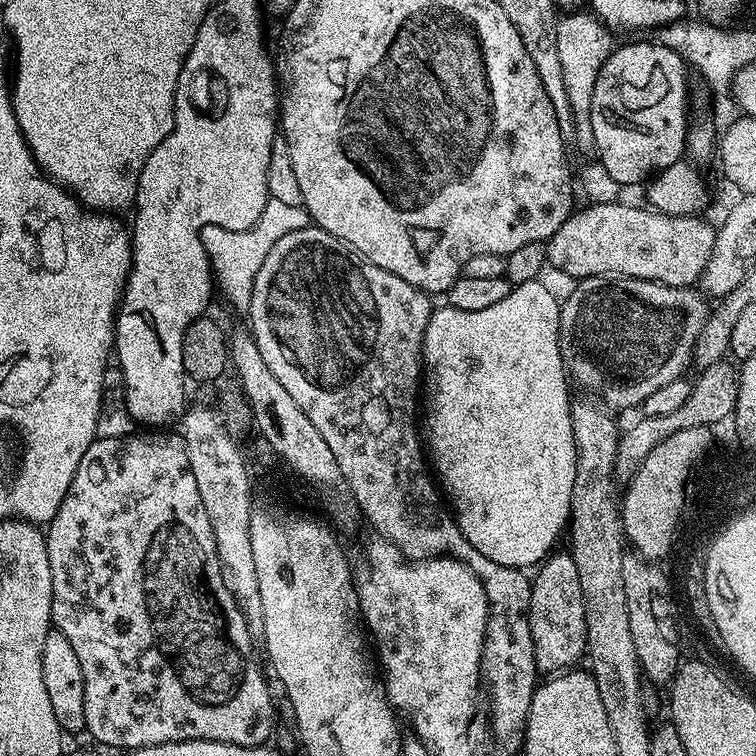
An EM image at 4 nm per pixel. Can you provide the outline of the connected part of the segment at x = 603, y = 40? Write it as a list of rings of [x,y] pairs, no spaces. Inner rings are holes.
[[[588,10],[564,14],[556,22],[558,59],[562,66],[562,82],[566,84],[566,98],[570,98],[574,141],[584,152],[595,149],[594,130],[590,126],[590,102],[594,96],[594,82],[606,58],[614,50],[613,33]]]

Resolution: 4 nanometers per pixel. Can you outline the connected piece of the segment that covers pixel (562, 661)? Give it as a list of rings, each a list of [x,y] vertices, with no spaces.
[[[556,550],[539,565],[537,576],[531,577],[530,606],[528,621],[530,622],[530,638],[534,642],[534,662],[540,674],[559,674],[571,669],[586,656],[588,639],[586,638],[586,606],[582,602],[582,582],[578,582],[578,566],[574,566],[571,551]]]

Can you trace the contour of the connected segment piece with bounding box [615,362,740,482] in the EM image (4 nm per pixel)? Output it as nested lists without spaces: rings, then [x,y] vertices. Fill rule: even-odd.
[[[721,362],[711,364],[709,368],[703,369],[699,373],[697,380],[691,381],[692,389],[690,398],[678,406],[678,410],[673,410],[671,414],[654,414],[653,416],[641,415],[640,420],[636,420],[627,429],[621,431],[618,450],[616,451],[616,470],[615,475],[621,481],[631,480],[636,468],[646,462],[650,450],[658,446],[658,442],[666,442],[666,438],[678,434],[678,430],[690,430],[694,426],[712,428],[720,424],[724,419],[731,417],[736,411],[736,399],[738,398],[738,368],[735,363]]]

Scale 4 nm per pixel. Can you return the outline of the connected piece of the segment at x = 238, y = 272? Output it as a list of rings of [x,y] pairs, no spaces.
[[[269,198],[259,216],[258,222],[249,228],[226,228],[223,224],[207,224],[200,231],[199,247],[204,247],[218,288],[224,291],[228,304],[237,308],[240,314],[247,313],[254,294],[254,278],[258,278],[258,270],[262,270],[262,262],[266,262],[266,254],[286,234],[294,234],[294,230],[309,227],[310,217],[303,204],[290,206]]]

